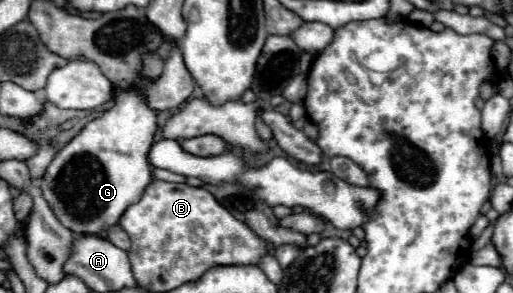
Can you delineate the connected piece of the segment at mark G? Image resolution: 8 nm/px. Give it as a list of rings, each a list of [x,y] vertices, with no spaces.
[[[115,88],[115,106],[103,112],[99,118],[91,120],[65,148],[61,148],[41,180],[43,196],[49,202],[53,214],[57,214],[57,220],[65,228],[73,230],[73,234],[79,236],[93,234],[105,238],[105,230],[109,230],[109,226],[117,226],[121,214],[133,202],[141,200],[145,186],[151,182],[151,166],[147,154],[149,146],[153,146],[155,132],[157,132],[157,112],[145,104],[141,92],[137,88],[133,90]]]

